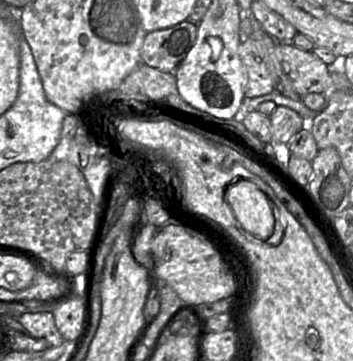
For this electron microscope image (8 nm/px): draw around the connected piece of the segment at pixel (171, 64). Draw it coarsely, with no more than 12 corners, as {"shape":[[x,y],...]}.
{"shape":[[185,20],[146,34],[141,61],[173,73],[196,41]]}

